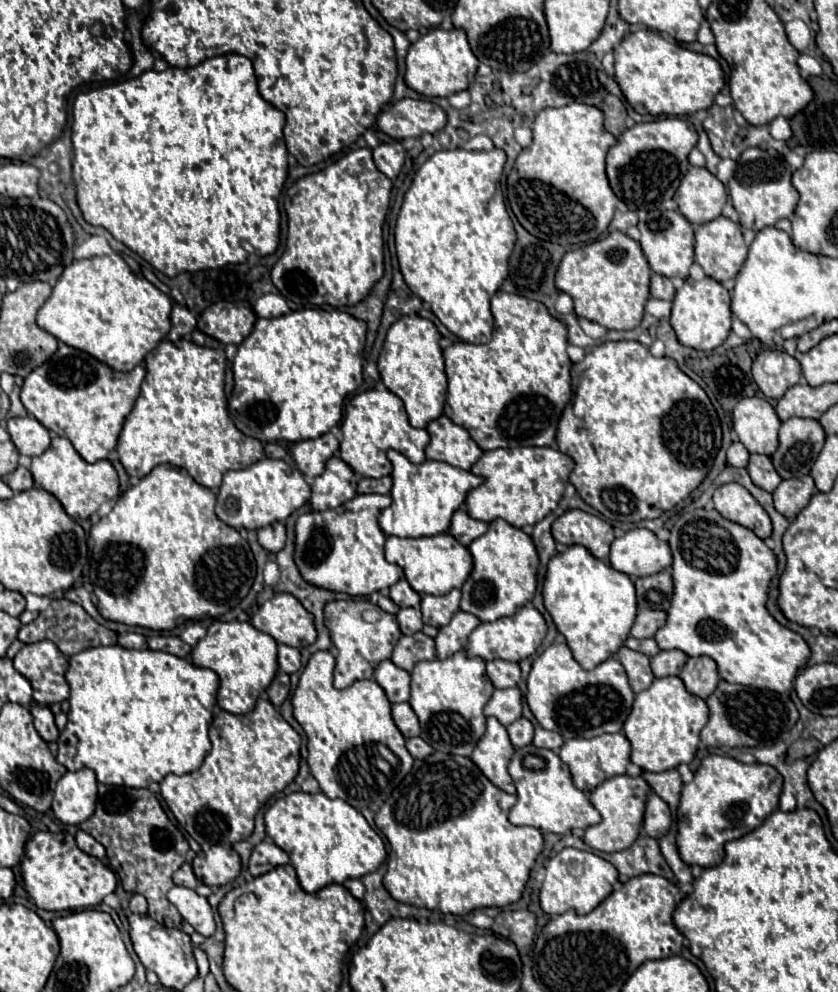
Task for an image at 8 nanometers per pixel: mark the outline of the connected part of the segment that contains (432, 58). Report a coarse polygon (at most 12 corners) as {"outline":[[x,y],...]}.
{"outline":[[429,29],[405,83],[427,97],[469,87],[479,61],[463,29]]}

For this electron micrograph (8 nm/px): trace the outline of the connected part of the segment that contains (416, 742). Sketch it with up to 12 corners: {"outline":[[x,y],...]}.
{"outline":[[421,737],[407,739],[407,749],[415,759],[433,753]]}

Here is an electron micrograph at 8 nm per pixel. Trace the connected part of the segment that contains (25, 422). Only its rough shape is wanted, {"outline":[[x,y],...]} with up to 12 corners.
{"outline":[[31,415],[9,419],[19,453],[41,455],[51,443],[47,427]]}

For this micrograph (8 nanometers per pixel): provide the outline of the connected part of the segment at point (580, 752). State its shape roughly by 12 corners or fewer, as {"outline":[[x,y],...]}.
{"outline":[[623,733],[569,739],[559,757],[575,785],[591,791],[623,775],[631,743]]}

